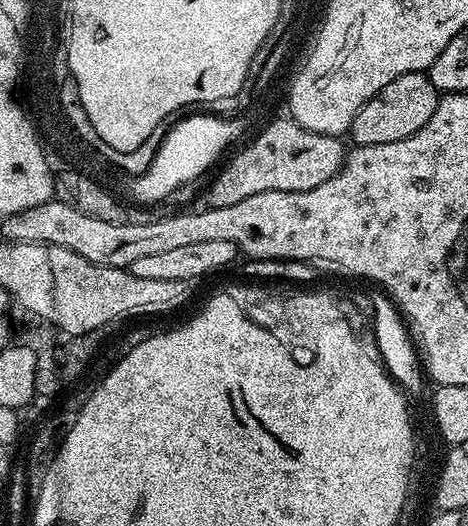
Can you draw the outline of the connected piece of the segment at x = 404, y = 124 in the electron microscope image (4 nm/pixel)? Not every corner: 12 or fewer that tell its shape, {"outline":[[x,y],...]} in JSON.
{"outline":[[428,72],[391,79],[355,115],[354,146],[407,139],[435,115]]}

